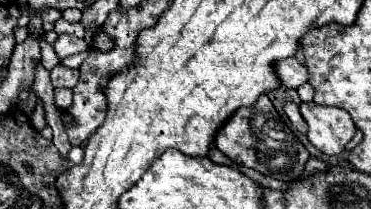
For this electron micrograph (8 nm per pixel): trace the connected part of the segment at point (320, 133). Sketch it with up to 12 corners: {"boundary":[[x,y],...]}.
{"boundary":[[314,101],[300,103],[308,141],[340,155],[354,137],[352,117]]}

